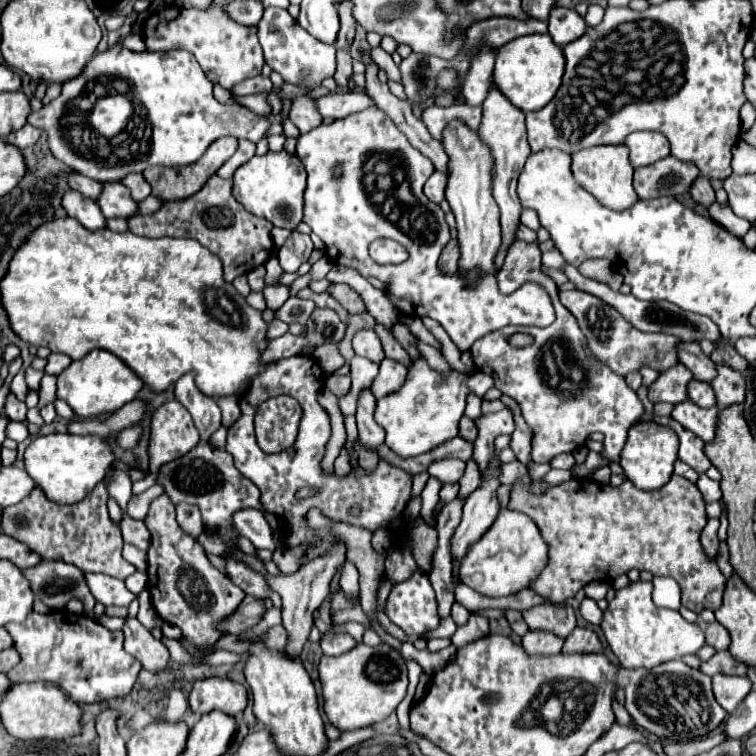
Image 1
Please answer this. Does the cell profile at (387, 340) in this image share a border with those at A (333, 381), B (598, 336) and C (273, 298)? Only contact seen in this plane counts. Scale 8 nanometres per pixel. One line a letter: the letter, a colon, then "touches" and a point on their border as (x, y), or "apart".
A: apart
B: apart
C: apart

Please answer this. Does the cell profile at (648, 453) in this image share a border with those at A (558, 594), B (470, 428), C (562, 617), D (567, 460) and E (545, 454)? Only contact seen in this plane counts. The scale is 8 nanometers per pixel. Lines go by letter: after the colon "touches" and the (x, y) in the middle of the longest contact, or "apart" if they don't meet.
A: touches (648, 490)
B: apart
C: apart
D: apart
E: touches (626, 439)

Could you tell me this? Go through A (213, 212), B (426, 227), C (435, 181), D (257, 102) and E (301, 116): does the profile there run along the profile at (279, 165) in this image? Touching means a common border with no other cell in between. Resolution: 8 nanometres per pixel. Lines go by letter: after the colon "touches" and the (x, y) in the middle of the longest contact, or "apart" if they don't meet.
A: touches (245, 207)
B: touches (306, 183)
C: apart
D: apart
E: apart

